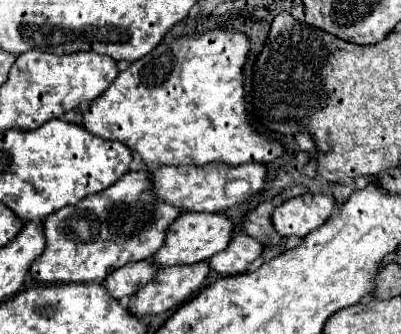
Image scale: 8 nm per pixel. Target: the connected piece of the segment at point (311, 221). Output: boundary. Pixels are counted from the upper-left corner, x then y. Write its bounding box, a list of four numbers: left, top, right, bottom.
[272,193,334,237]

